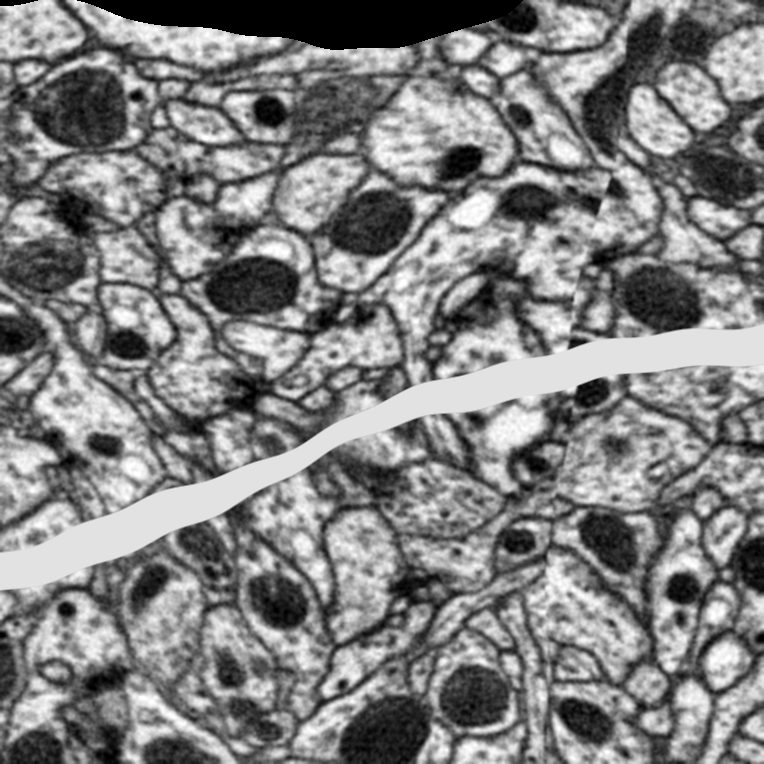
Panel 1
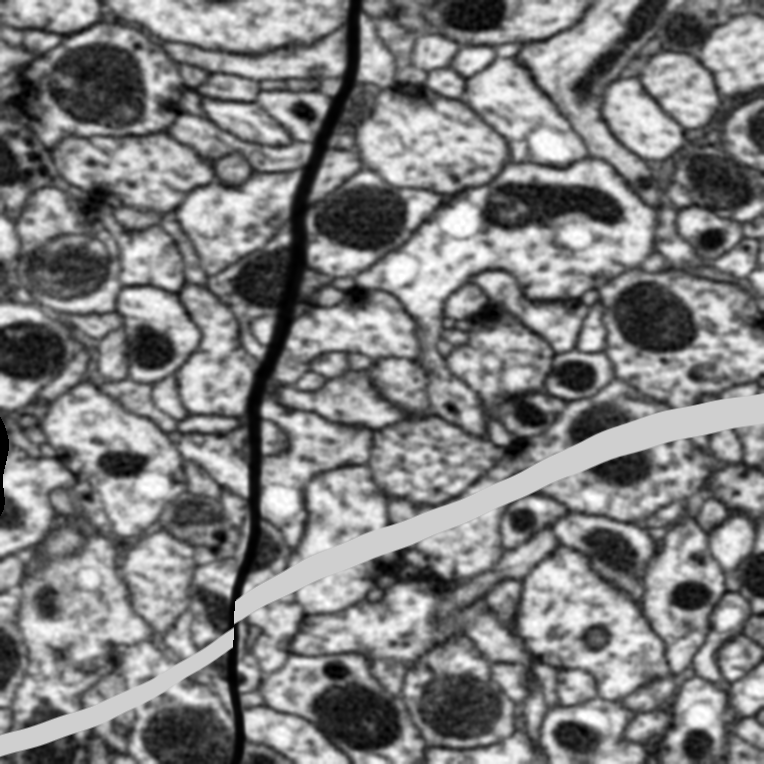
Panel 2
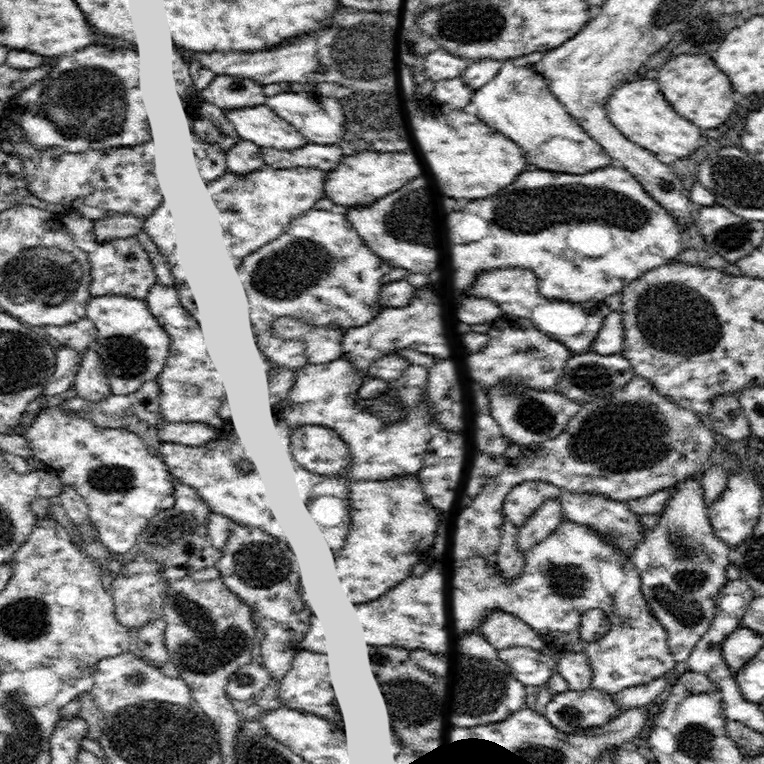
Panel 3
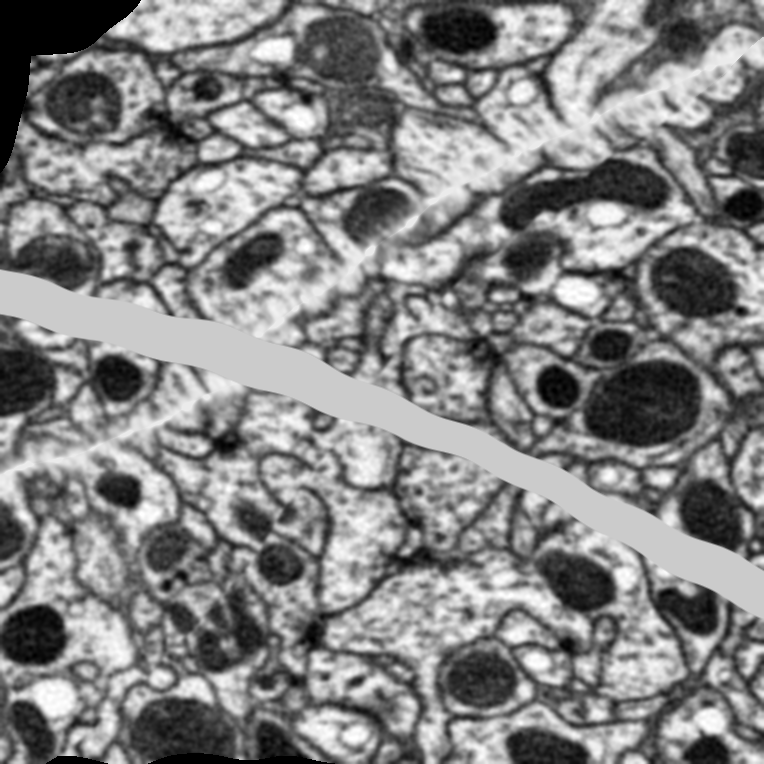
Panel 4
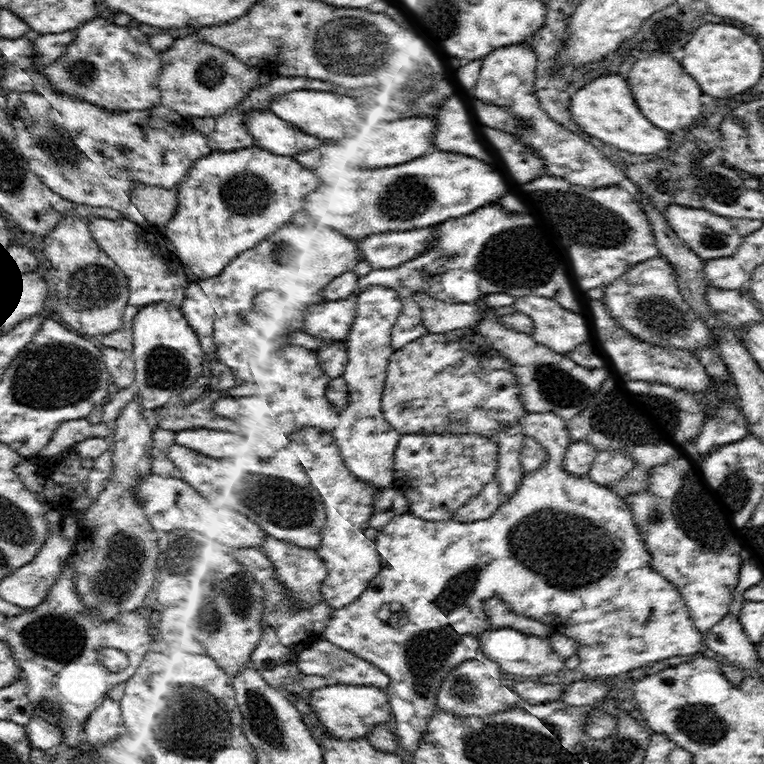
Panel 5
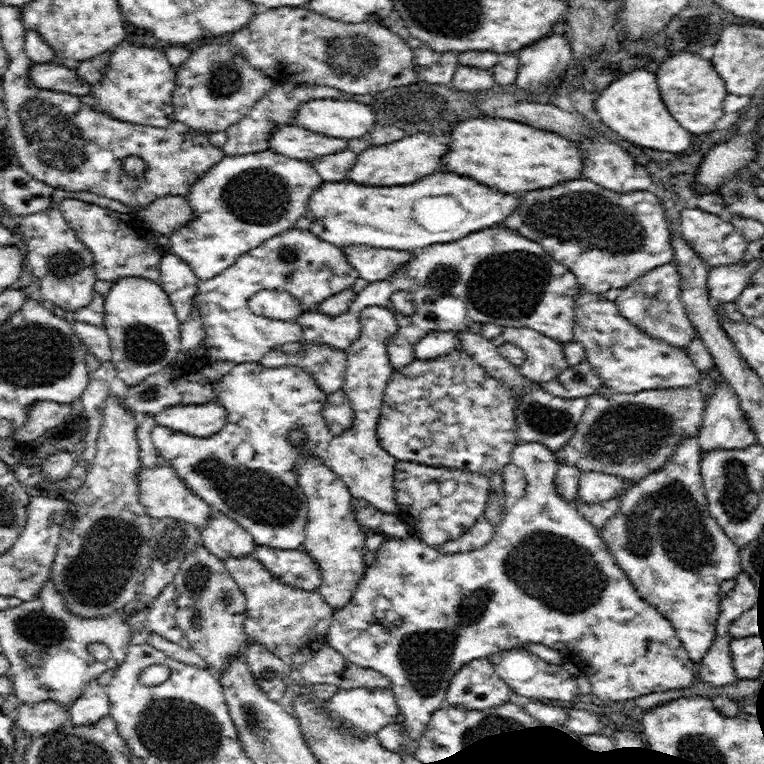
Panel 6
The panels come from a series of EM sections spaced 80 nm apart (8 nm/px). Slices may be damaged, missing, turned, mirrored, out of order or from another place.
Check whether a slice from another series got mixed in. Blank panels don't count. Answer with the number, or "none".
none

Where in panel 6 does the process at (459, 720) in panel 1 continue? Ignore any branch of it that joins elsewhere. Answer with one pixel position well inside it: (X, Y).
(478, 686)

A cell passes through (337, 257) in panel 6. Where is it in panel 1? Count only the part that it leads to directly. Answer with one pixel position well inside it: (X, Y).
(273, 281)

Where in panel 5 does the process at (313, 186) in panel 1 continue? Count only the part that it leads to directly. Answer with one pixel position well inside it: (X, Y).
(403, 141)

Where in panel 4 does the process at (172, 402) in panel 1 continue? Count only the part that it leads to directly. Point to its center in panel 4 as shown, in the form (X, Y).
(181, 389)

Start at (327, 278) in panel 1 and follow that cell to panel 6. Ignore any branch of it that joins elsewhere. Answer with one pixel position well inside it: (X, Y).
(442, 209)

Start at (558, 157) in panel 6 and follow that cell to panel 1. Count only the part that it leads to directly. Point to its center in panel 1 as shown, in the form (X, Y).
(435, 133)

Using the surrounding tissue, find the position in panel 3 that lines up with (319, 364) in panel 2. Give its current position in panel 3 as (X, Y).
(385, 367)

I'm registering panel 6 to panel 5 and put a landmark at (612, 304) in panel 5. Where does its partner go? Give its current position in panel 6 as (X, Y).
(623, 310)

